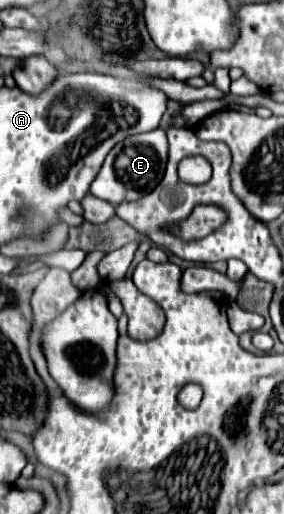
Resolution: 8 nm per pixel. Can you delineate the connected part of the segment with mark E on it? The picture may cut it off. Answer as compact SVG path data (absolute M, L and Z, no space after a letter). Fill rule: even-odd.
M161 127L149 133L139 133L123 139L109 151L97 179L91 183L91 195L109 201L111 205L141 199L143 195L153 191L153 187L163 179L167 155L169 155L167 137L165 137L165 129Z

